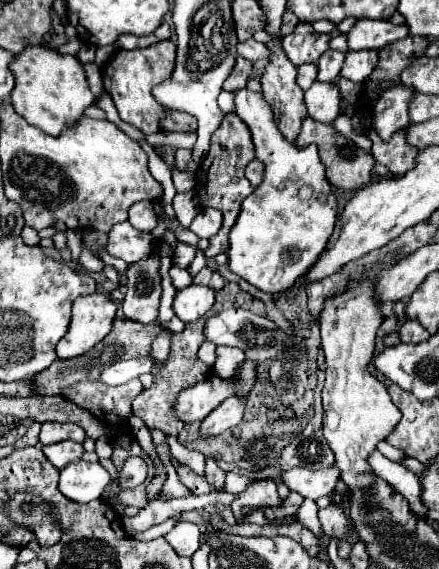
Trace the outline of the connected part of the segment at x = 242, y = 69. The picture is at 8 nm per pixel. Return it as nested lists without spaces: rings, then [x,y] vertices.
[[[237,57],[231,75],[223,83],[223,89],[225,91],[237,91],[237,89],[245,87],[249,77],[251,77],[251,63],[247,59],[243,59],[243,57]]]

